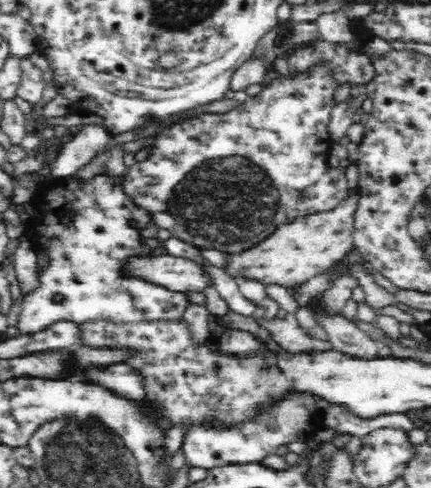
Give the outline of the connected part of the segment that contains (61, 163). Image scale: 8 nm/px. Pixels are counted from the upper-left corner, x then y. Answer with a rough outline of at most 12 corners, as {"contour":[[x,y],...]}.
{"contour":[[80,126],[58,148],[52,177],[74,176],[105,150],[104,126]]}

